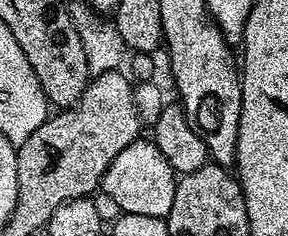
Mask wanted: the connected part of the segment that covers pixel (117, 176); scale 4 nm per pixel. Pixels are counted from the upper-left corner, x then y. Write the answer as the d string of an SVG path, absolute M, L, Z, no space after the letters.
M136 138L133 144L129 144L129 148L125 148L125 152L120 152L114 158L109 168L105 168L101 190L117 203L122 213L166 219L169 208L173 208L177 173L161 154L161 149L145 138Z

